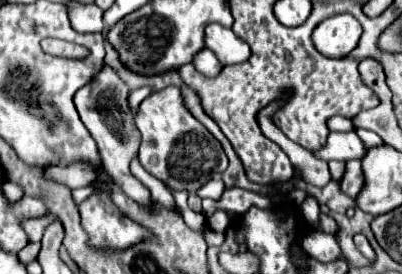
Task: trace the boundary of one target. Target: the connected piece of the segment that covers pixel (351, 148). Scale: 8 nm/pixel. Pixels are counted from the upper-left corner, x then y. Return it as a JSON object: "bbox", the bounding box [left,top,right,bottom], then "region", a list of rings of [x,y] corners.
{"bbox":[315,132,365,160],"region":[[[331,132],[329,134],[329,146],[321,148],[319,152],[315,152],[315,156],[323,158],[323,160],[353,160],[353,158],[361,158],[365,154],[363,142],[361,138],[353,132]]]}

